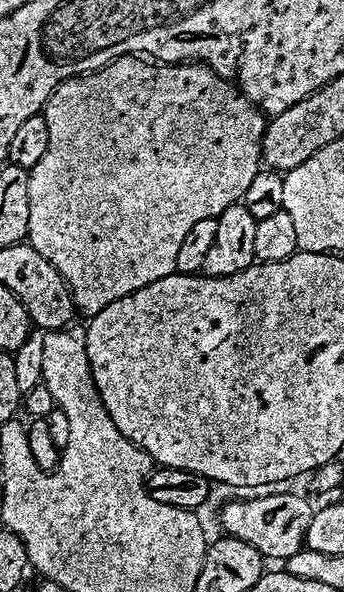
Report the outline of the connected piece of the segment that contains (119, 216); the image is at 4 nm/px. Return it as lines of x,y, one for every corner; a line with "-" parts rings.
119,56
111,58
105,66
91,70
89,74
68,78
55,88
53,96
46,101
44,107
48,124
48,144
38,161
29,167
30,207
26,233
30,246
41,254
62,278
75,311
83,310
86,316
93,316
96,312
108,308
108,304
175,273
176,255
180,252
180,243
184,240
184,236
188,236
192,224
205,218
214,218
216,212
223,206
235,205
242,199
244,192
248,192
252,176
256,176
264,166
262,137
268,118
241,89
238,91
234,84
233,81
214,73
209,66
193,60
179,64
159,64
142,56

